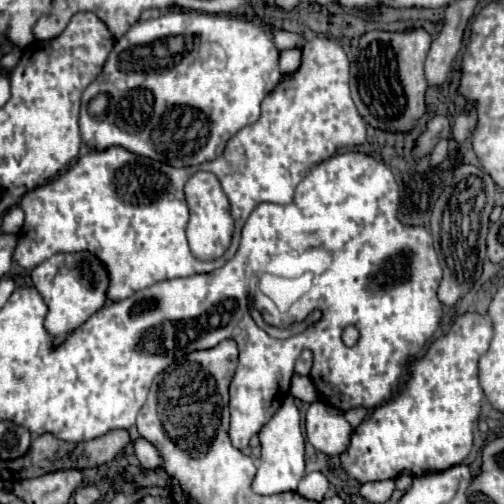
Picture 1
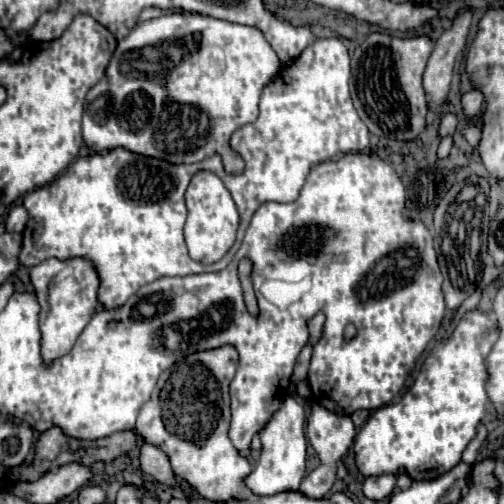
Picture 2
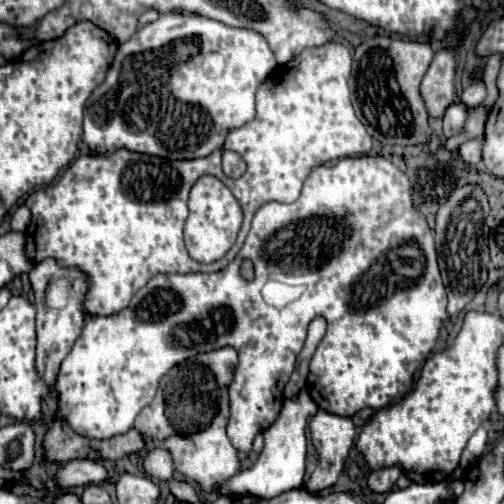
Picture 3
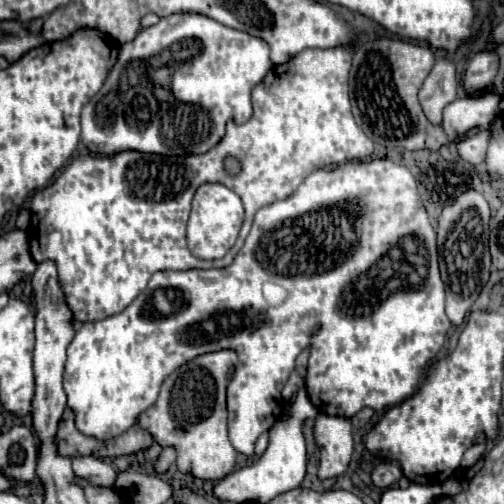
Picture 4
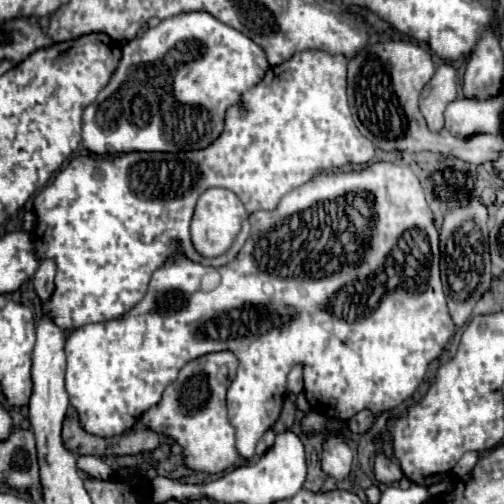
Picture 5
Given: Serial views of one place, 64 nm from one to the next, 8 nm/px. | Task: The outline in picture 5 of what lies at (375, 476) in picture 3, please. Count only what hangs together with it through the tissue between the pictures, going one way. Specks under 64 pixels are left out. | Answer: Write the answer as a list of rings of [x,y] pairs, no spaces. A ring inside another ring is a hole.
[[[380,454],[380,456],[376,456],[374,476],[382,484],[396,484],[404,474],[402,474],[402,468],[394,460],[390,460],[384,454]]]

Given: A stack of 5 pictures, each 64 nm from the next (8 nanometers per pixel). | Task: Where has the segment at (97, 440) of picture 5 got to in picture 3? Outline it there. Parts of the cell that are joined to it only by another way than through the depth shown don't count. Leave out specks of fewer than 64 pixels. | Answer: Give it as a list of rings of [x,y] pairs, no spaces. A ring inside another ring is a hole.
[[[54,420],[46,430],[44,442],[44,458],[50,464],[66,464],[74,458],[86,458],[90,452],[90,440],[78,436],[64,420]]]

